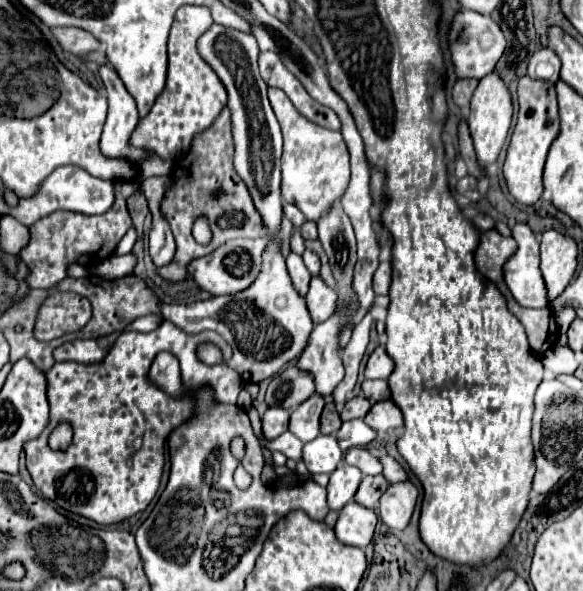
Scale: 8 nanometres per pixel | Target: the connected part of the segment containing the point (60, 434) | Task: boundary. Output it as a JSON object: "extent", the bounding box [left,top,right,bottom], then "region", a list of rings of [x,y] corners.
{"extent":[49,424,73,450],"region":[[[59,424],[49,436],[49,446],[53,450],[65,450],[71,444],[71,438],[73,438],[71,426],[69,424]]]}

